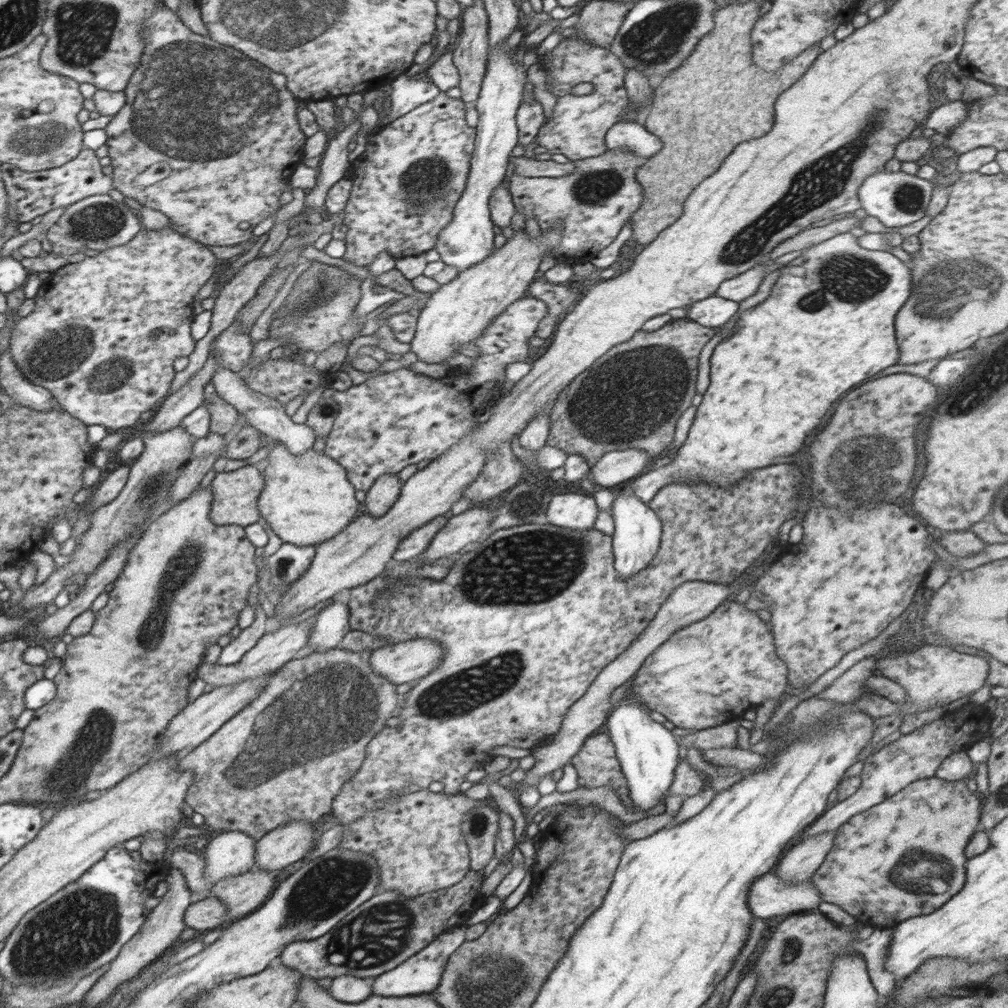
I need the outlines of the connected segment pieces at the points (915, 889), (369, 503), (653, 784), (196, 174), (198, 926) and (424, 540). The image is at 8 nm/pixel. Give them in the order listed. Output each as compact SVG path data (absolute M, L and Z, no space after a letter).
M936 776L915 780L906 786L906 788L900 790L900 792L894 794L894 796L888 797L886 800L880 802L880 804L876 804L876 806L872 806L868 812L860 812L860 814L856 814L852 820L848 820L848 824L844 823L841 825L841 827L836 830L834 844L828 851L824 862L811 877L812 885L816 887L816 891L822 896L822 901L839 905L844 911L853 915L858 923L884 929L895 927L898 923L919 915L931 914L938 908L944 906L944 904L947 904L947 901L951 900L952 896L960 892L965 886L966 876L964 876L964 864L966 864L968 859L965 855L965 848L972 838L972 835L980 830L979 824L982 804L980 804L976 795L970 792L966 784L963 779L947 781Z
M386 474L378 477L366 492L365 512L373 517L386 514L386 511L398 500L402 487L403 482L397 475Z
M622 699L622 702L616 703L614 711L606 719L607 733L610 735L615 746L615 753L619 760L621 771L627 780L629 795L633 805L638 810L650 810L664 802L670 785L674 780L674 773L679 761L678 758L678 741L671 730L666 729L662 723L655 722L650 715L649 710L640 702L633 699Z
M162 2L155 6L152 16L143 22L141 36L144 41L144 54L140 60L140 67L133 72L127 87L123 90L127 98L126 104L111 117L111 121L104 128L108 135L106 145L113 168L113 188L120 191L124 197L138 201L142 206L160 211L169 218L172 229L208 247L234 246L250 240L253 236L252 230L256 228L256 225L266 220L268 216L276 214L281 208L280 197L284 193L284 186L297 163L302 162L303 148L307 141L307 136L300 129L296 118L299 111L297 100L286 86L285 75L264 76L262 65L256 61L254 74L252 74L252 59L208 36L194 33L182 23L173 10Z
M208 897L186 908L184 924L188 928L207 932L220 926L224 927L228 921L228 909L224 903L215 897Z
M443 515L437 516L424 526L412 531L408 537L404 537L393 554L393 563L416 559L428 548L430 542L436 537L436 533L444 528L447 521L448 519Z

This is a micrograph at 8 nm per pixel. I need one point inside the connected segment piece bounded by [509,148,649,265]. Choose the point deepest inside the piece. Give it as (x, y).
(595, 201)

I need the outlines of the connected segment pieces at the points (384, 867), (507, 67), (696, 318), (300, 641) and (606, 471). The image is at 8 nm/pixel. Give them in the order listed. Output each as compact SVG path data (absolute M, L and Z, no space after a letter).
M429 788L412 794L392 797L386 805L374 811L368 811L354 822L343 825L342 841L337 846L348 850L359 850L373 856L380 870L378 893L394 892L403 898L416 898L428 892L450 889L462 881L471 870L471 860L466 837L462 832L463 816L471 808L484 804L482 800L473 800L462 792L455 795L432 792Z
M507 39L489 50L487 71L479 97L473 104L479 112L479 121L467 185L453 210L451 223L437 236L435 249L442 262L454 266L458 271L486 260L495 250L494 223L491 219L489 199L495 188L500 186L504 177L509 174L512 150L518 143L517 110L524 97L528 62L522 66L512 63L514 48L505 48Z
M714 294L689 305L687 316L689 320L702 326L719 330L738 312L738 308L739 302L726 300L726 298Z
M313 616L302 622L282 627L274 633L265 633L236 664L224 666L218 663L209 664L204 660L197 668L197 678L202 679L206 685L209 684L212 688L220 688L221 686L236 685L242 681L254 681L266 673L274 673L289 660L297 658L306 651L307 642L310 640L311 632L317 621L318 616Z
M639 448L610 451L589 468L586 478L590 478L593 484L610 488L630 478L639 477L653 460L648 452Z

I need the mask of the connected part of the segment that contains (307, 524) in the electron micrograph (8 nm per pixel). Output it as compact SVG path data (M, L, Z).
M272 444L272 450L268 452L266 461L258 467L264 474L265 485L259 496L257 507L262 518L266 519L282 543L300 547L317 547L340 535L340 532L343 532L358 514L360 504L354 495L355 488L348 481L346 470L323 452L308 449L302 455L293 456L284 444Z

